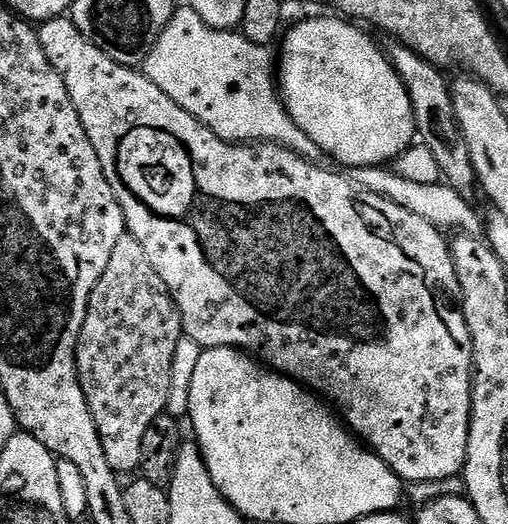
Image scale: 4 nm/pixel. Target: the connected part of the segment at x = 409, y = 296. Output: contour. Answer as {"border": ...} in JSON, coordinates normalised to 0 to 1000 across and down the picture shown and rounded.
{"border":[[[138,34],[96,36],[75,53],[75,61],[81,94],[89,94],[89,109],[96,109],[104,132],[112,132],[112,139],[120,139],[120,155],[128,155],[128,170],[136,170],[136,185],[152,208],[152,223],[159,223],[159,239],[167,239],[167,254],[183,277],[183,284],[191,284],[191,300],[199,307],[199,323],[207,330],[215,353],[222,353],[222,368],[242,401],[242,420],[250,426],[248,447],[260,448],[278,466],[278,475],[285,475],[285,485],[293,490],[293,506],[301,506],[301,513],[309,513],[317,536],[325,536],[325,544],[356,597],[362,641],[384,651],[398,666],[411,662],[465,664],[500,681],[508,691],[531,702],[531,706],[547,708],[551,716],[561,716],[567,723],[594,731],[598,739],[610,742],[622,756],[642,763],[663,786],[665,798],[687,817],[691,828],[713,840],[728,859],[736,861],[742,872],[750,872],[750,880],[758,880],[758,887],[766,887],[766,895],[774,895],[774,903],[781,903],[795,924],[819,922],[821,918],[868,918],[870,914],[904,906],[919,878],[919,851],[923,849],[931,674],[927,672],[927,637],[919,626],[919,615],[909,592],[900,584],[904,538],[900,536],[900,521],[892,506],[888,473],[874,443],[866,441],[862,433],[852,431],[844,422],[837,422],[837,414],[821,414],[821,406],[805,406],[805,399],[789,399],[789,391],[774,391],[774,384],[766,384],[742,368],[717,365],[705,349],[693,345],[685,336],[683,344],[679,336],[665,334],[659,326],[642,326],[640,321],[626,319],[626,309],[600,303],[585,290],[569,286],[567,281],[553,281],[547,273],[447,273],[435,261],[427,261],[419,254],[419,246],[411,246],[396,231],[388,231],[388,223],[364,216],[364,208],[356,208],[356,200],[348,200],[348,193],[341,193],[331,181],[317,177],[317,170],[309,170],[309,162],[301,162],[301,155],[293,155],[280,134],[242,128],[230,116],[222,116],[222,109],[199,101],[199,94],[191,94],[191,86],[175,80],[156,61],[152,48],[140,42]]]}

